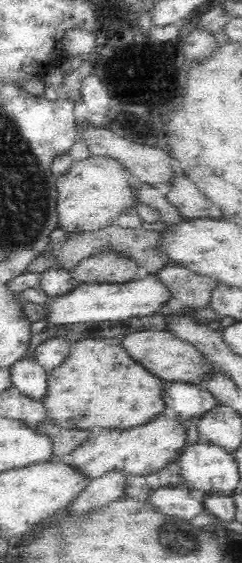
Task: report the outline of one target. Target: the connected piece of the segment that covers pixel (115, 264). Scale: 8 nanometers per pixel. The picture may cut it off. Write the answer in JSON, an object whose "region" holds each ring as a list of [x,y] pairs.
{"region":[[[101,249],[84,258],[75,266],[75,270],[71,271],[71,275],[78,284],[103,282],[117,284],[132,281],[137,272],[139,263],[135,259],[115,249]]]}

